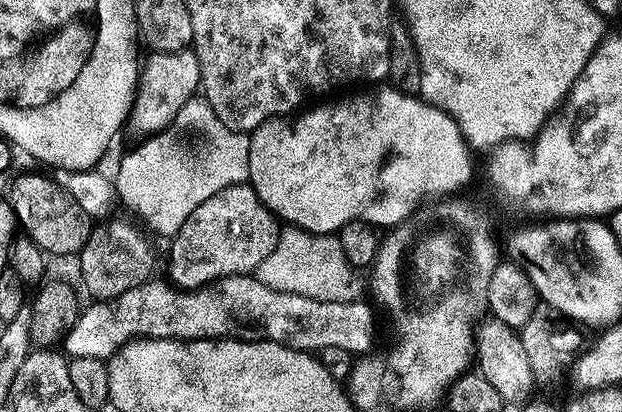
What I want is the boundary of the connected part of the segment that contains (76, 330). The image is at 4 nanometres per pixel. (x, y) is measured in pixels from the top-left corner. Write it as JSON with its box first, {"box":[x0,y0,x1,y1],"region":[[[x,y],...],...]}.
{"box":[63,275,377,361],"region":[[[256,275],[225,276],[224,279],[205,285],[204,288],[178,288],[164,279],[150,278],[144,284],[119,294],[119,298],[99,300],[90,303],[90,308],[82,307],[76,322],[63,337],[66,357],[82,356],[108,361],[128,340],[141,338],[167,338],[168,340],[270,340],[288,348],[298,348],[301,352],[316,353],[326,348],[338,348],[350,354],[365,354],[373,344],[373,331],[377,324],[373,321],[373,308],[360,298],[351,300],[316,300],[298,292],[279,292],[267,286]]]}

